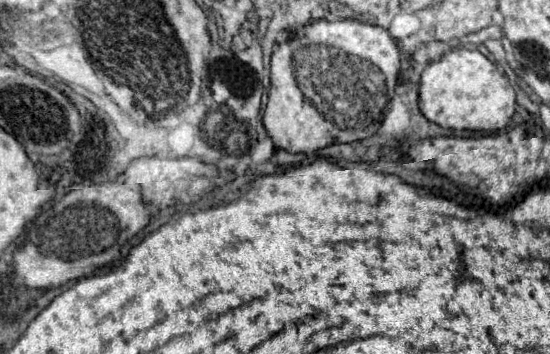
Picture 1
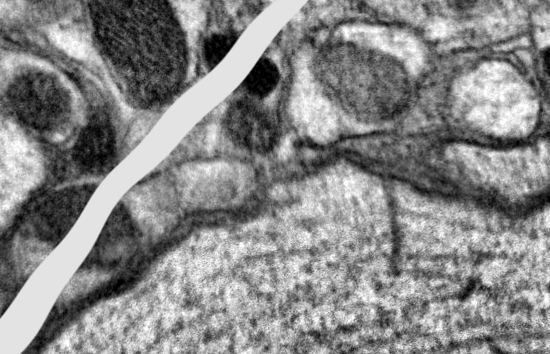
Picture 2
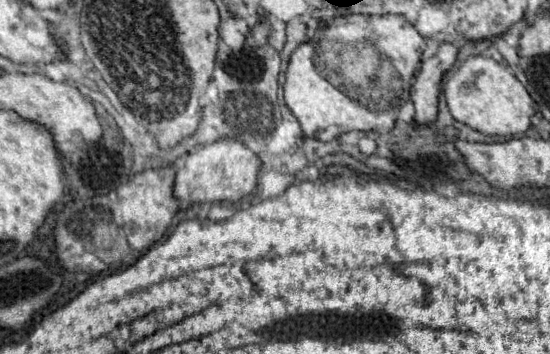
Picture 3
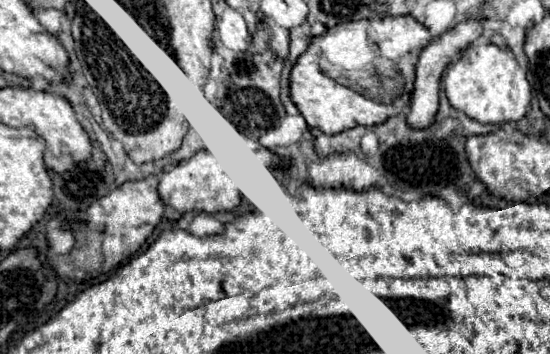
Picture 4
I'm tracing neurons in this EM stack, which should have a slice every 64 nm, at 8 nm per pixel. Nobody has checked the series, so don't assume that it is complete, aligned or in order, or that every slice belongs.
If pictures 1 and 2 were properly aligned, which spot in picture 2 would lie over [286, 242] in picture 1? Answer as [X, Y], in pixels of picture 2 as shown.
[302, 259]

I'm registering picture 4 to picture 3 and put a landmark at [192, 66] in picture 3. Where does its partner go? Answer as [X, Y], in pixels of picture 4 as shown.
[190, 65]

